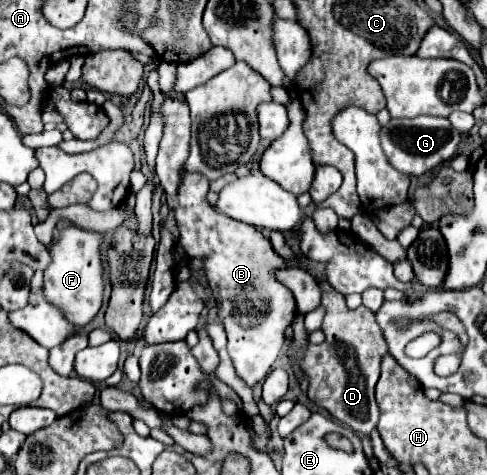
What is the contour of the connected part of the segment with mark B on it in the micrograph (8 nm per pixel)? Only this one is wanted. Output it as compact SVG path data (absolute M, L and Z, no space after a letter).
M182 174L176 206L180 246L190 258L204 262L206 280L218 300L218 316L228 334L228 354L236 374L248 386L254 386L266 380L284 344L284 330L296 316L296 302L292 292L272 276L272 270L282 268L284 262L274 252L270 240L258 228L214 210L204 198L204 192L208 192L208 180L204 176Z

